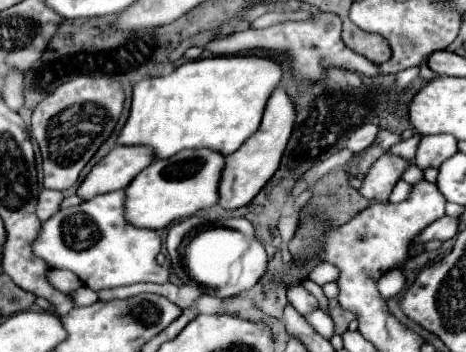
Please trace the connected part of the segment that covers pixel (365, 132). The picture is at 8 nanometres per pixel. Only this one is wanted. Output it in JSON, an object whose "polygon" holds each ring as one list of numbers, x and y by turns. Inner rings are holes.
{"polygon":[[366,123,362,127,358,127,352,137,348,139,348,149,352,153,358,153,358,151,364,151,366,147,370,147,376,139,376,133,378,133,378,127,374,123]]}

